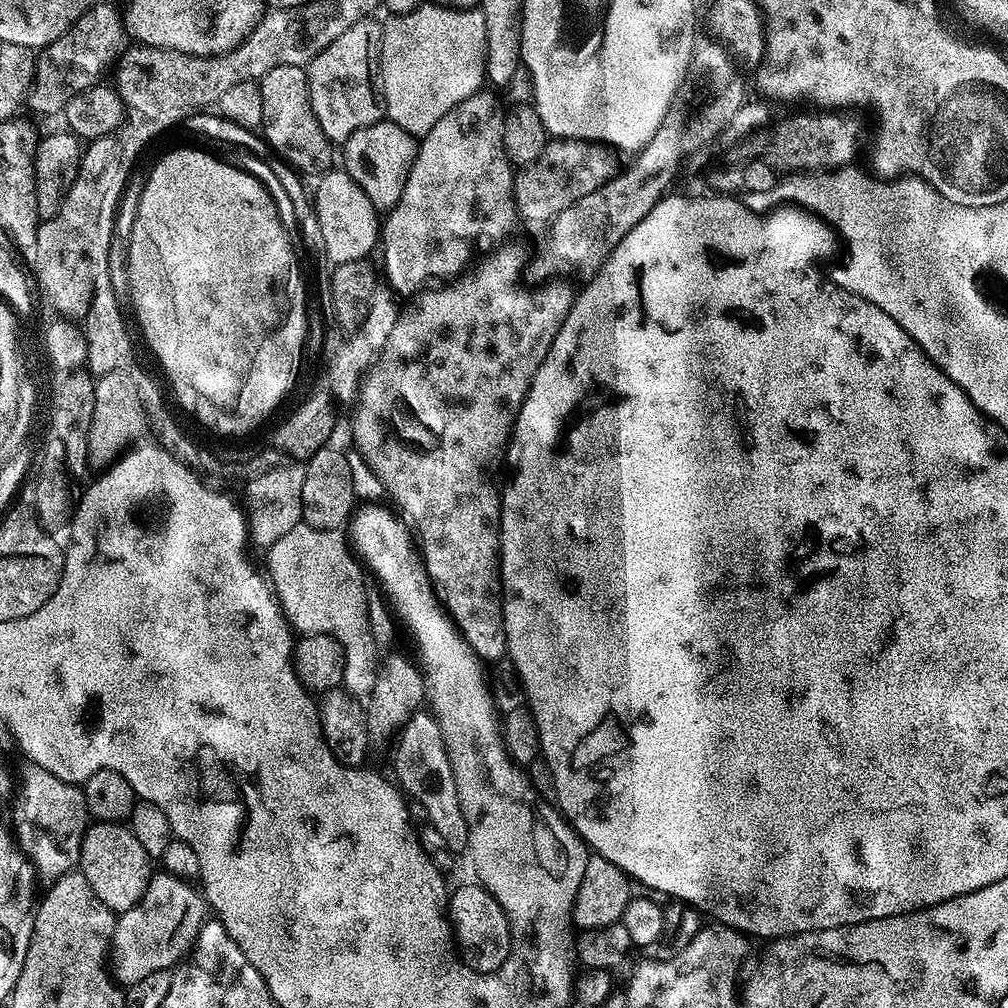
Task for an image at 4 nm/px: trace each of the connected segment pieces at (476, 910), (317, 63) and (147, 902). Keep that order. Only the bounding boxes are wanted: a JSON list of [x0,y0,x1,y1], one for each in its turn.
[[448,883,512,974],[306,19,385,145],[110,871,206,985]]

